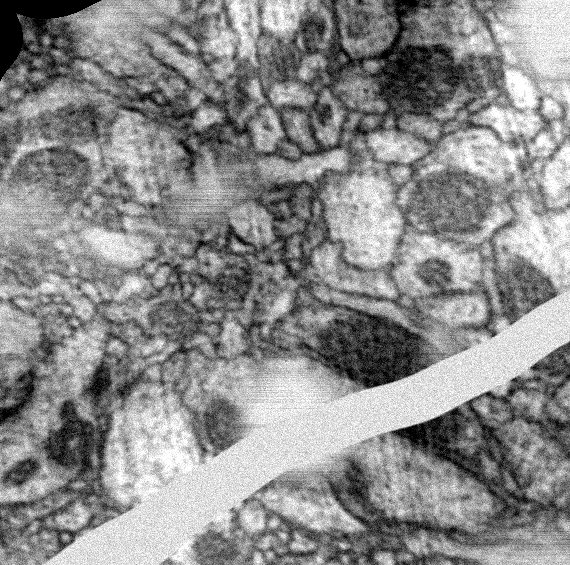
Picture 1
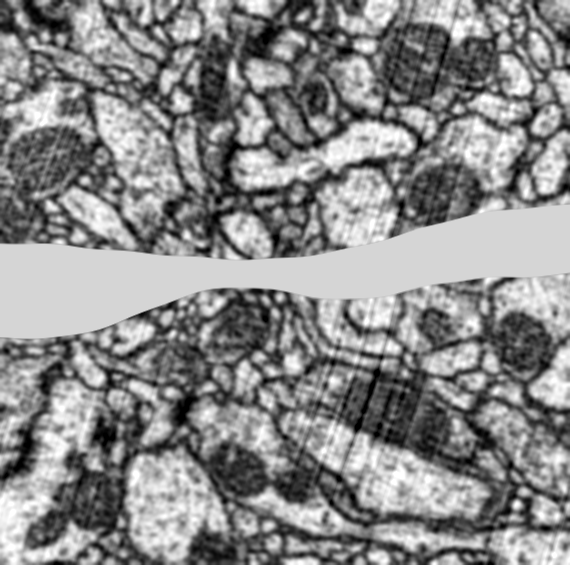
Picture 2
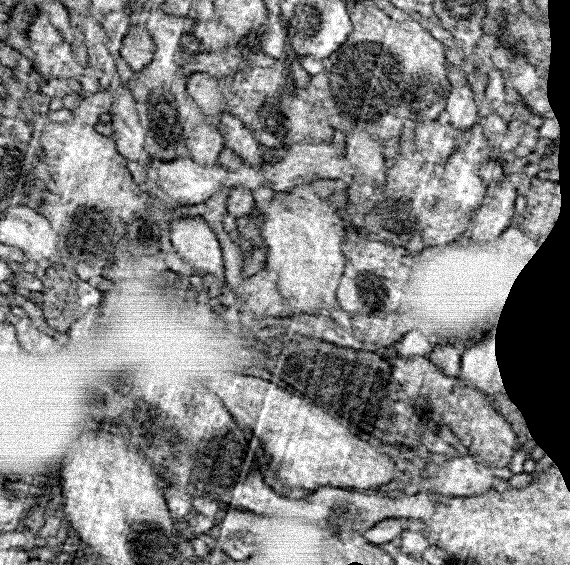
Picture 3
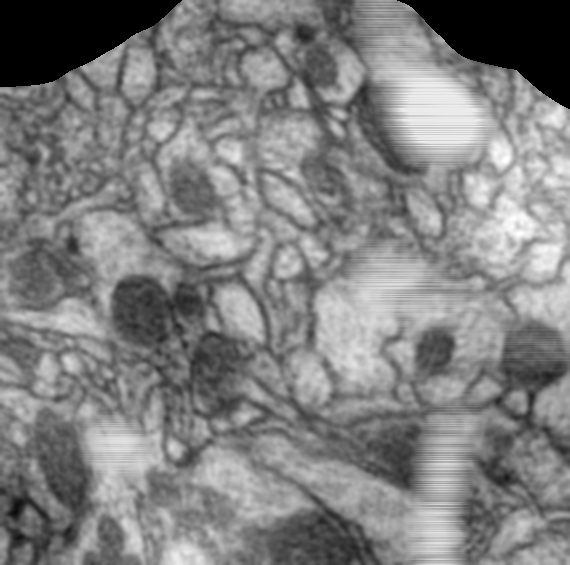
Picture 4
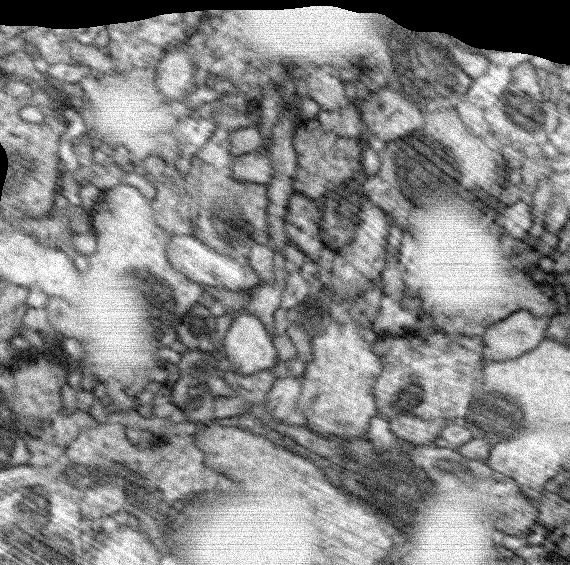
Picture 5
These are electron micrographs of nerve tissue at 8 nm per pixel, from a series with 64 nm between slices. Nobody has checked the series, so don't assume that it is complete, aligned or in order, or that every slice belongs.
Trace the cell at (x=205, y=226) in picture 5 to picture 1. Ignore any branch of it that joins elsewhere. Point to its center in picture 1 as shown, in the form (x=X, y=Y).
(x=243, y=95)

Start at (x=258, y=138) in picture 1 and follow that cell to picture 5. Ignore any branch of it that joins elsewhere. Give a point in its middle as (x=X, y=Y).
(x=262, y=261)

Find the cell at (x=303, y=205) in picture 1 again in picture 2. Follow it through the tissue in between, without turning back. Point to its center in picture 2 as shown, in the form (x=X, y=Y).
(x=298, y=215)

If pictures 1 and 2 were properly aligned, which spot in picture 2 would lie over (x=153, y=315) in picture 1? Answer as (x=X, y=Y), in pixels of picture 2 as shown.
(x=158, y=360)

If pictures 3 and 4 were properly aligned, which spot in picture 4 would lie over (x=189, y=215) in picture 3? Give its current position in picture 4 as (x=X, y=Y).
(x=226, y=274)

